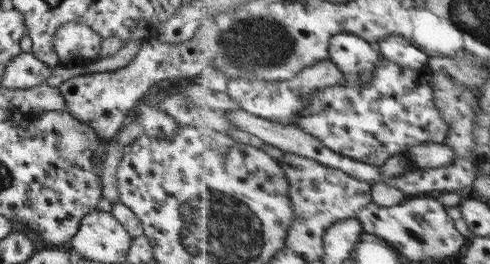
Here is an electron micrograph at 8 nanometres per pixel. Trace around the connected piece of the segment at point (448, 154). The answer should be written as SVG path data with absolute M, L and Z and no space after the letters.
M433 142L412 145L404 154L420 168L440 168L452 165L457 157L455 148L449 144Z

